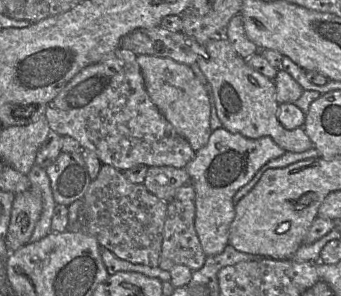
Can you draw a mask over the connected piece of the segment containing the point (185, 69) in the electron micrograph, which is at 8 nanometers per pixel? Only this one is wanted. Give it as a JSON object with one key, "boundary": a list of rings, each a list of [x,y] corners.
{"boundary":[[[140,54],[136,59],[141,68],[146,91],[158,110],[175,131],[189,142],[195,152],[206,146],[213,132],[210,126],[210,101],[204,86],[191,67],[166,57]]]}

